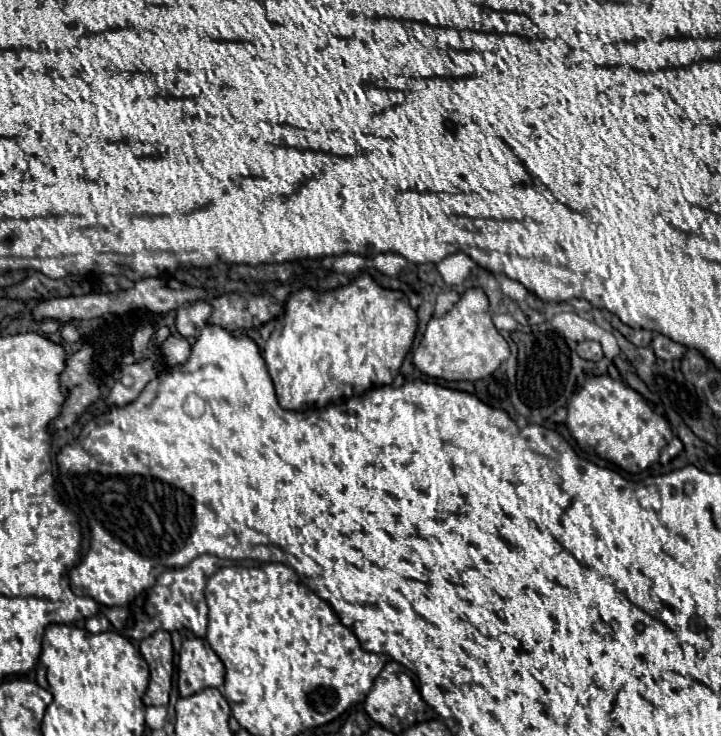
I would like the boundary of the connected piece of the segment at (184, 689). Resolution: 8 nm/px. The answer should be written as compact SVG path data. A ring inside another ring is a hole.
M185 639L179 657L177 687L181 697L195 695L207 687L223 685L225 667L205 639Z

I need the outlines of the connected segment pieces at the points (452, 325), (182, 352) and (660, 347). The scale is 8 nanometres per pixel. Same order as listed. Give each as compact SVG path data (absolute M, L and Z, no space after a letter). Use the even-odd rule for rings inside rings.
M469 289L443 317L433 317L413 353L413 365L427 377L443 381L479 381L509 357L509 345L491 321L489 301L481 289Z
M173 335L167 337L159 347L165 365L169 367L179 367L181 363L185 363L185 359L189 359L189 351L191 351L191 343L183 337L173 337Z
M655 335L653 341L651 341L651 347L653 347L655 355L657 355L659 359L663 359L663 361L673 361L673 359L679 361L679 359L683 359L683 355L685 355L685 351L687 351L683 345L671 341L671 339L665 337L665 335Z

